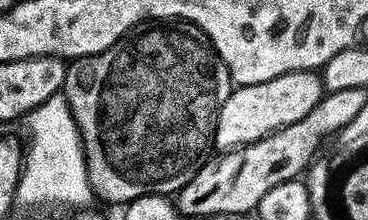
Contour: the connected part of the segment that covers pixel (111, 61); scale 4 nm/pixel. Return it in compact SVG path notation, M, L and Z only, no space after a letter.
M156 22L151 26L141 27L135 34L125 35L115 44L111 44L105 52L99 52L93 56L81 56L71 61L64 70L62 93L68 100L69 110L72 111L73 120L80 132L88 178L95 192L95 199L100 202L105 200L108 204L128 204L131 200L138 199L139 196L150 195L151 192L175 193L191 177L192 173L198 171L201 164L205 163L209 155L207 154L208 147L212 144L212 131L217 131L218 128L220 108L233 90L232 75L228 73L226 65L221 62L216 49L199 28L187 22Z

